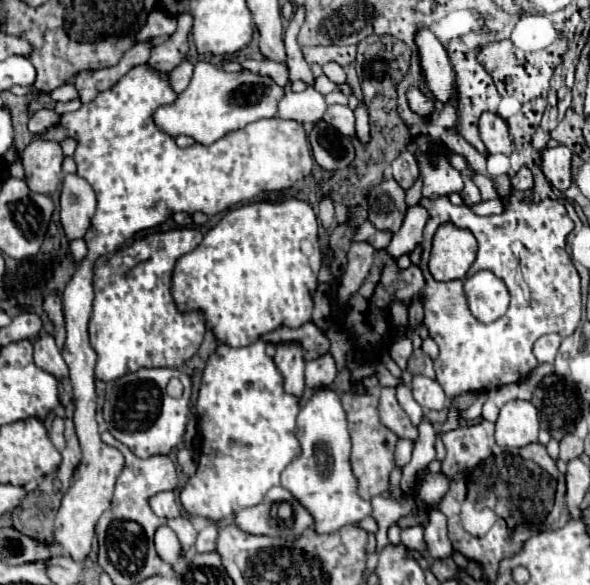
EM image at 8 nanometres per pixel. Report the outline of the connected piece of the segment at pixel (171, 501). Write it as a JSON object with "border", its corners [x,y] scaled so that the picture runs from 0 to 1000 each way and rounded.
{"border":[[[273,839],[273,843],[263,843],[259,850],[253,850],[253,867],[263,880],[269,880],[276,887],[290,887],[290,884],[307,880],[307,867],[303,867],[297,846],[286,839],[283,843]]]}

